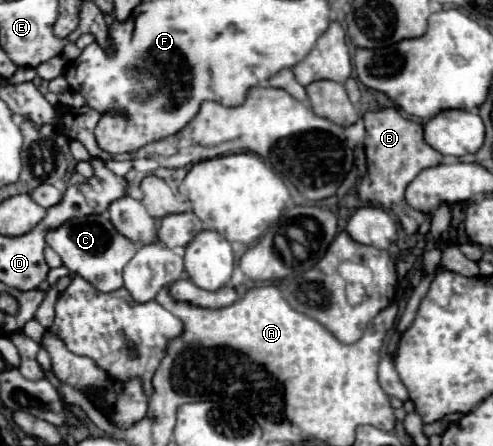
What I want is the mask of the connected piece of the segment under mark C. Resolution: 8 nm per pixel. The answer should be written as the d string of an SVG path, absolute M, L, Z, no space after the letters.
M109 214L73 220L47 234L47 244L61 256L63 264L77 276L85 278L99 292L113 292L123 288L123 268L135 256L137 244L121 236L109 220Z

